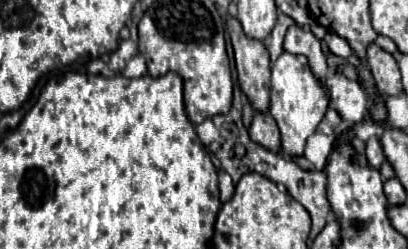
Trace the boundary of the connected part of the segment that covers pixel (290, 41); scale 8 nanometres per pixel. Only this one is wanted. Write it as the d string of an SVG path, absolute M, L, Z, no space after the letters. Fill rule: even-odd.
M291 24L287 34L285 34L285 44L283 48L287 52L293 52L293 54L303 54L309 58L311 62L311 68L315 72L315 76L323 82L325 80L325 72L327 72L327 62L325 62L325 56L321 52L321 44L317 40L317 36L305 28L305 26L299 26L299 24Z

